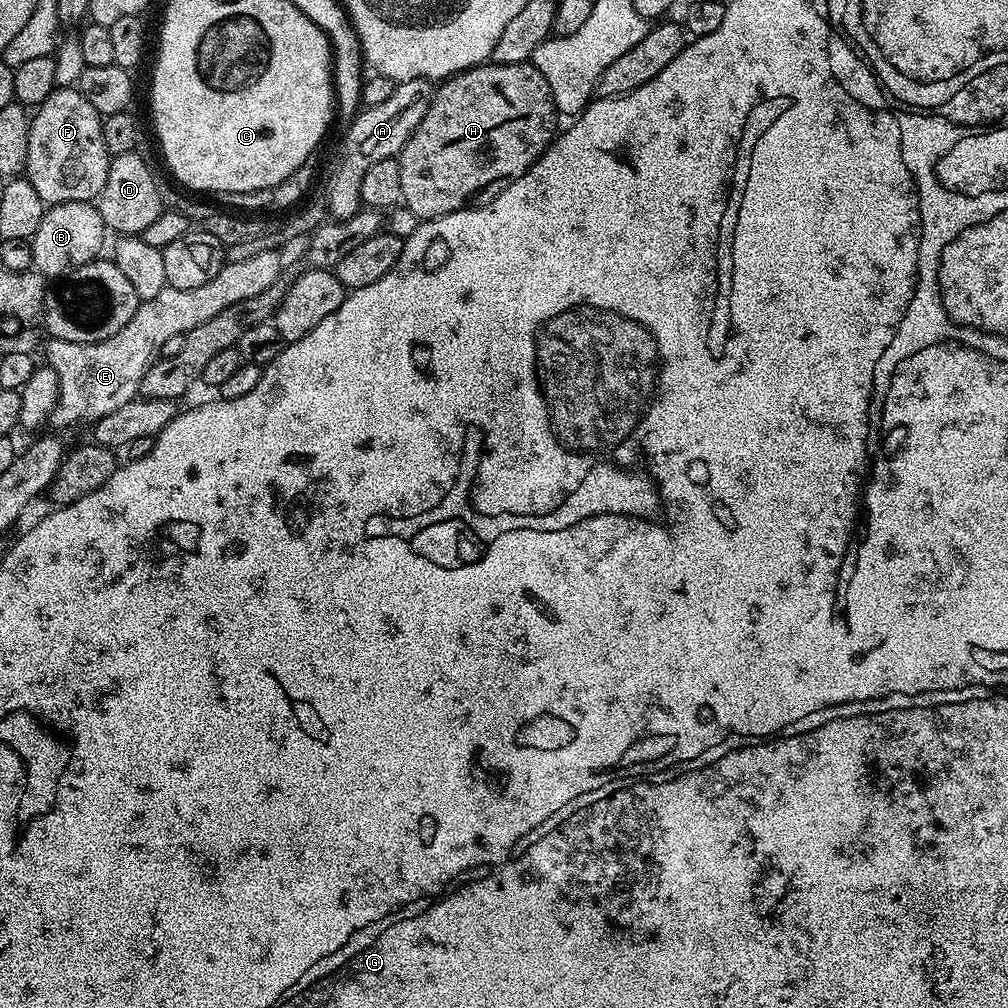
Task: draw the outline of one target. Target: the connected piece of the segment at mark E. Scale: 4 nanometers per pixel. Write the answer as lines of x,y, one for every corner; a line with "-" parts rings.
273,250
254,254
254,258
246,258
246,262
227,262
222,270
218,270
218,274
214,274
214,278
210,278
210,282
202,286
194,286
194,290
164,288
162,294
141,302
134,318
130,318
130,322
126,322
126,326
122,326
118,334
110,334
110,338
102,342
83,344
82,342
62,342
49,339
48,345
44,348
44,356
48,359
45,361
47,367
56,371
56,377
60,383
60,390
56,394
56,409
52,411
50,417
51,427
72,428
75,424
84,423
87,425
89,422
101,420
106,414
118,410
118,406
126,406
126,402
137,399
142,378
146,378
146,370
150,370
152,363
160,359
166,342
170,342
170,338
175,336
187,336
190,330
222,314
222,310
235,308
238,302
246,298
254,298
254,294
262,294
266,286
274,286
274,282
282,276
280,255
279,251

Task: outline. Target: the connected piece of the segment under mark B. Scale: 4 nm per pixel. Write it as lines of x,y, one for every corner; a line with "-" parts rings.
83,200
51,205
30,241
32,267
46,278
63,278
78,266
86,266
103,253
100,251
104,248
104,235
106,229
102,214
95,203

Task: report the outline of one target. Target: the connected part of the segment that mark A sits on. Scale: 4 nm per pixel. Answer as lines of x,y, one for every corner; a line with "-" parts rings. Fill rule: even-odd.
401,80
397,83
394,94
386,98
379,106
367,106
356,113
347,125
348,133
344,136
344,157
340,160
340,169
332,176
326,195
326,212
333,221
345,220
361,211
360,191
362,177
374,162
391,160
399,157
402,146
410,138
410,134
426,118
426,110
430,110
434,84
431,80

